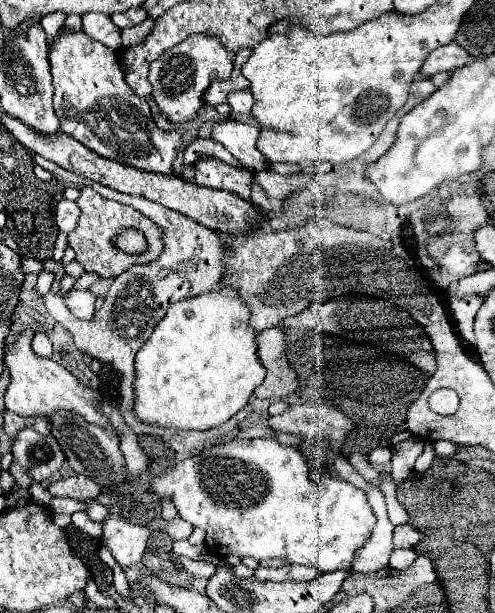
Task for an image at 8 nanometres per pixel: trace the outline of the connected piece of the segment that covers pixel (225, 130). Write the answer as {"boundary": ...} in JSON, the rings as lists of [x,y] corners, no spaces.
{"boundary":[[[228,118],[218,122],[210,134],[212,134],[212,140],[222,144],[244,168],[252,172],[262,172],[270,166],[270,162],[254,146],[258,138],[256,126]]]}

